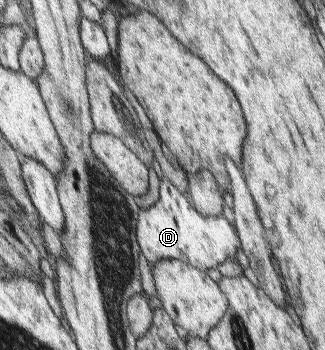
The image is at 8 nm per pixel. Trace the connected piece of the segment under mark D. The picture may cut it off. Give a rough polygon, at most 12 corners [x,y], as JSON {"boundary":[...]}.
{"boundary":[[171,180],[140,212],[151,268],[180,259],[203,271],[243,248],[234,225],[200,214]]}

